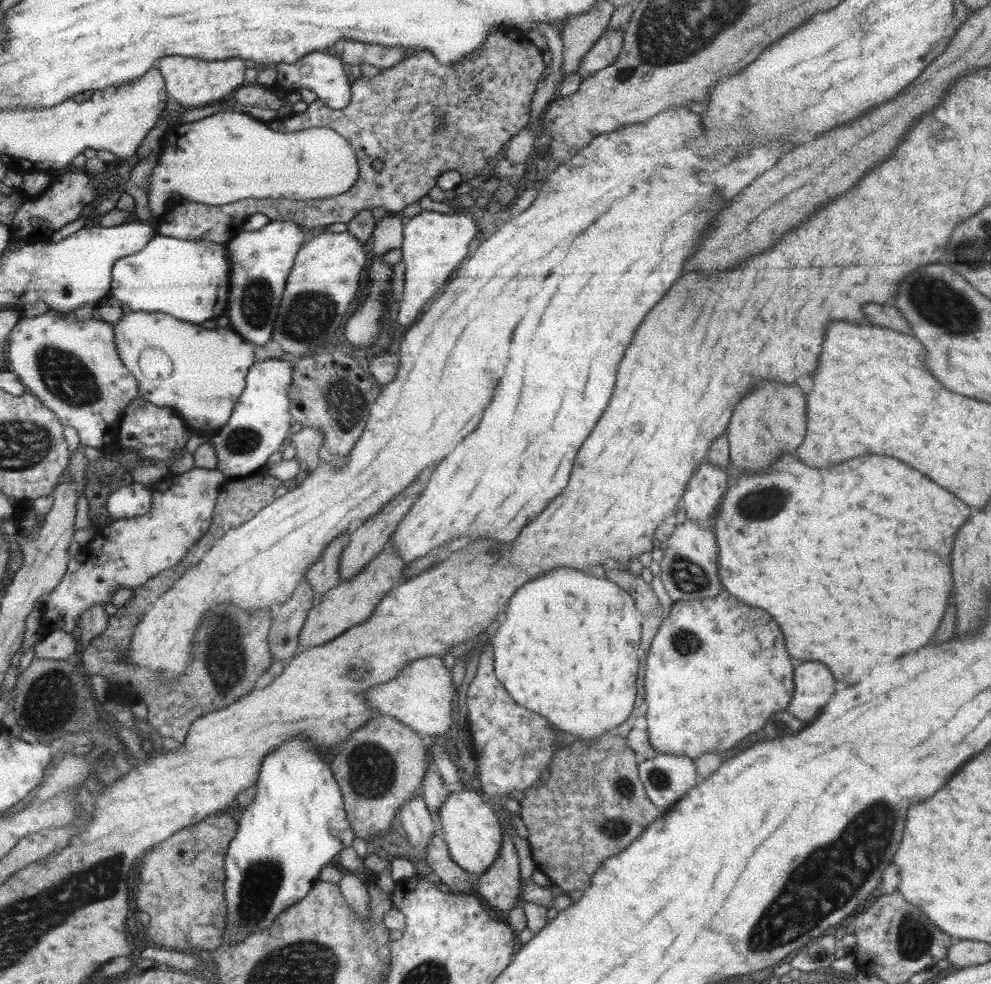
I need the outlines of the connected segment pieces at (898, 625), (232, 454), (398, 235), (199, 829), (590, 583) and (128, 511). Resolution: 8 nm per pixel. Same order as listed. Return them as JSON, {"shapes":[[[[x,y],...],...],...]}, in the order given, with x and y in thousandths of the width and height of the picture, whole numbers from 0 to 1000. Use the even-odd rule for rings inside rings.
{"shapes":[[[[789,461],[777,472],[777,475],[769,479],[751,477],[748,480],[743,486],[743,492],[735,495],[731,501],[717,535],[720,535],[720,541],[723,541],[721,546],[726,557],[725,585],[730,598],[737,604],[741,604],[743,608],[747,608],[747,612],[755,616],[767,616],[783,628],[783,632],[791,642],[795,665],[799,665],[805,671],[831,673],[840,681],[844,691],[852,691],[858,695],[864,689],[868,689],[868,685],[874,685],[874,681],[880,675],[900,673],[910,663],[926,661],[936,654],[936,650],[940,648],[940,644],[945,642],[953,626],[957,604],[961,598],[959,561],[963,553],[963,543],[975,530],[977,524],[979,524],[979,518],[971,508],[967,508],[963,502],[949,496],[947,492],[942,492],[922,476],[914,474],[906,465],[876,461],[876,463],[848,470],[838,476],[817,476],[805,470],[805,465],[797,461]],[[777,500],[779,504],[785,506],[785,510],[777,510]]],[[[266,366],[256,368],[250,375],[246,397],[238,408],[230,429],[211,447],[218,457],[219,477],[229,488],[234,485],[248,485],[258,480],[260,476],[270,472],[272,462],[287,451],[296,432],[293,429],[295,422],[290,402],[293,389],[295,376],[291,368]]],[[[386,221],[378,228],[375,240],[375,258],[385,262],[393,254],[405,252],[408,225],[402,221]]],[[[214,826],[206,833],[182,842],[172,852],[153,860],[143,874],[139,876],[139,911],[141,915],[137,921],[148,927],[151,937],[145,942],[147,951],[162,963],[170,963],[185,968],[198,968],[202,965],[210,965],[214,968],[226,958],[226,945],[228,945],[228,910],[226,910],[227,870],[232,855],[239,847],[239,835],[230,827]]],[[[559,577],[551,585],[529,593],[521,600],[521,604],[515,608],[512,614],[513,620],[509,620],[511,628],[503,636],[501,644],[495,649],[498,660],[498,681],[503,692],[513,702],[513,705],[525,713],[525,717],[531,717],[533,722],[541,722],[541,725],[553,730],[559,740],[568,742],[570,745],[583,747],[585,751],[600,751],[608,748],[612,743],[618,743],[620,739],[630,735],[641,721],[643,708],[642,681],[644,681],[644,659],[646,659],[646,644],[649,640],[650,625],[640,614],[640,607],[634,601],[622,596],[622,591],[616,591],[612,587],[593,585],[581,577]]],[[[143,491],[120,495],[107,508],[108,519],[115,527],[135,526],[149,522],[152,514],[153,494]]]]}

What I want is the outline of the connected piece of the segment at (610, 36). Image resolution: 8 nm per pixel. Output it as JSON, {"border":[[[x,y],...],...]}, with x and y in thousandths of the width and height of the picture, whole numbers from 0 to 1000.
{"border":[[[629,28],[612,29],[607,37],[587,58],[584,70],[581,71],[590,80],[621,63],[629,44]]]}

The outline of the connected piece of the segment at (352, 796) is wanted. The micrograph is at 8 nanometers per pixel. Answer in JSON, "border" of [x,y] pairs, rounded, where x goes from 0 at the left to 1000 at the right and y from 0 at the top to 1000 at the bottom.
{"border":[[[378,725],[369,737],[355,743],[343,758],[343,764],[333,776],[336,789],[343,800],[350,832],[359,851],[370,853],[385,847],[396,837],[400,825],[406,817],[425,807],[426,790],[429,790],[431,776],[434,774],[433,759],[426,756],[423,746],[412,737],[392,727]]]}

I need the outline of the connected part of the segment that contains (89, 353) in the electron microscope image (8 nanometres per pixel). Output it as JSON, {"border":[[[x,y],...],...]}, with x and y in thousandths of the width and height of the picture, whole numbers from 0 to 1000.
{"border":[[[46,316],[34,323],[22,322],[8,342],[8,375],[25,392],[26,398],[38,404],[57,421],[63,433],[78,437],[84,454],[102,456],[119,444],[121,428],[131,408],[140,403],[139,388],[121,366],[115,350],[115,334],[111,328],[94,321],[90,325],[68,325],[68,319]]]}

